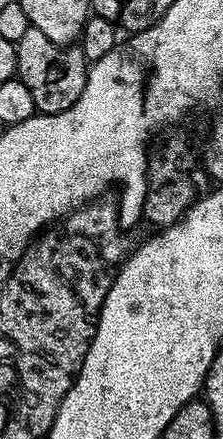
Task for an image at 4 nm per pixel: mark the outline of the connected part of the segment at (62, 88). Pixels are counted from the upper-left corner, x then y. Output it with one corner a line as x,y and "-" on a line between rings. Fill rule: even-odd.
31,27
16,42
16,77
28,87
32,103
38,113
59,113
68,111
80,99
86,86
88,62
81,48
57,45
44,35
44,31

